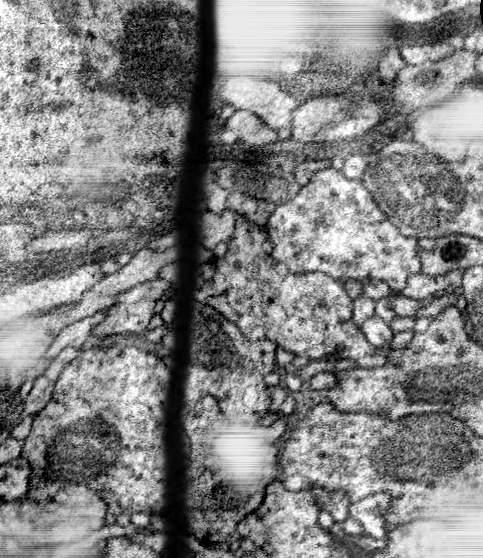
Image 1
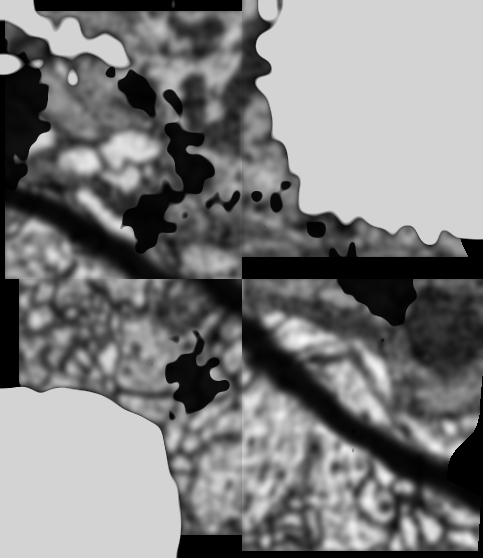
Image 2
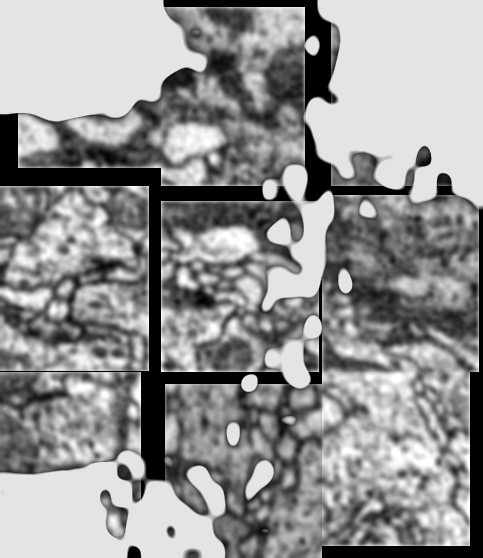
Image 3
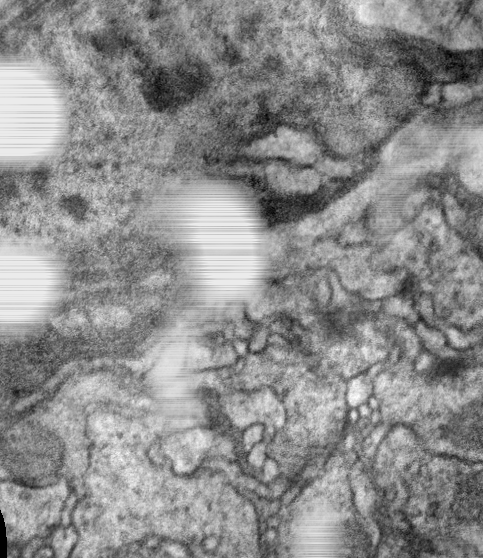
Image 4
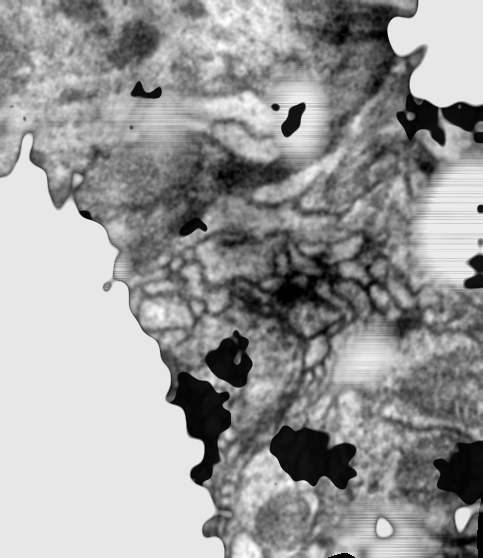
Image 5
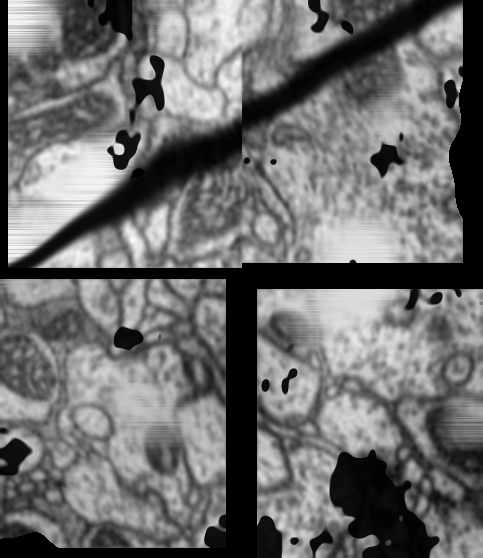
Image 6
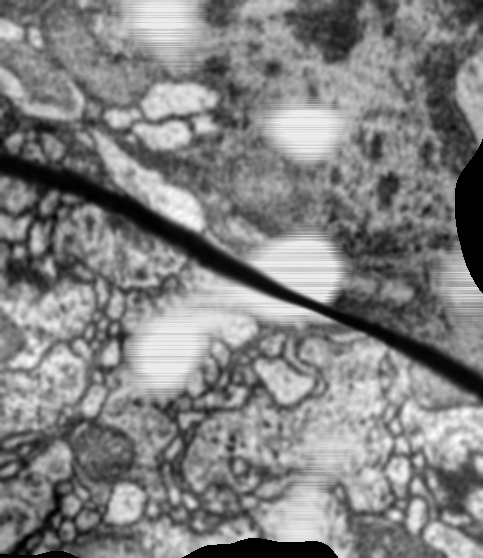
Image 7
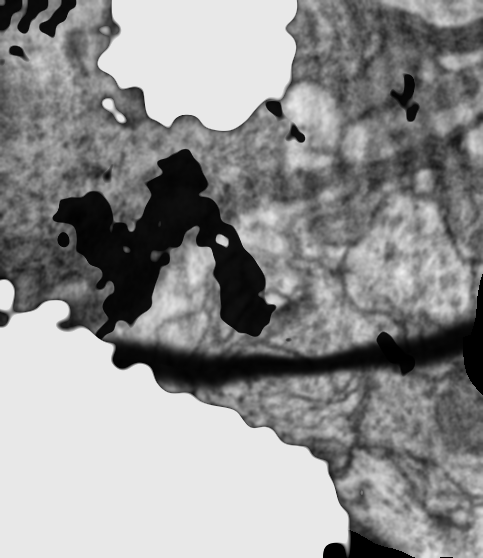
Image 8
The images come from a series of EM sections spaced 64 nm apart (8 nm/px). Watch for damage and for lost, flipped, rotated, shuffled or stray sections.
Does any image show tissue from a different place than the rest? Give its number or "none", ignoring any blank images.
6

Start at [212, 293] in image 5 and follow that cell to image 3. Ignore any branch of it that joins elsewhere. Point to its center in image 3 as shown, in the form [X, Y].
[250, 321]

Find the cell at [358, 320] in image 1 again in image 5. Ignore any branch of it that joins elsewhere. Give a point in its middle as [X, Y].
[377, 270]

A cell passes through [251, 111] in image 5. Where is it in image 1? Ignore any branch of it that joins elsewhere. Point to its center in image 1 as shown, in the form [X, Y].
[273, 106]

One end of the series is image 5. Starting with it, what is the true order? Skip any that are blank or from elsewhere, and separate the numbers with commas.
5, 4, 7, 3, 2, 8, 1

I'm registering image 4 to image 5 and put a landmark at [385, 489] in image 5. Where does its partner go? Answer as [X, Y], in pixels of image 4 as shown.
[441, 519]

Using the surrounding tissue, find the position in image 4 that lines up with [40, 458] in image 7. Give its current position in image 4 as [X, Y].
[407, 557]

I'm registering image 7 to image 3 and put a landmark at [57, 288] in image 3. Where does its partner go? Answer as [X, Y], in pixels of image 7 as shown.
[37, 206]

